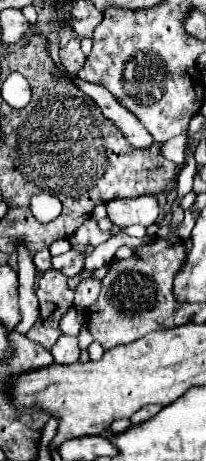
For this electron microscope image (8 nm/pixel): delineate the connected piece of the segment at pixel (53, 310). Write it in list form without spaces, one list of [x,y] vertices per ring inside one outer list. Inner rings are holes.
[[[48,269],[38,277],[36,297],[40,301],[40,315],[26,335],[46,349],[60,339],[60,319],[74,305],[74,291],[68,289],[66,281],[68,277],[56,269]]]

